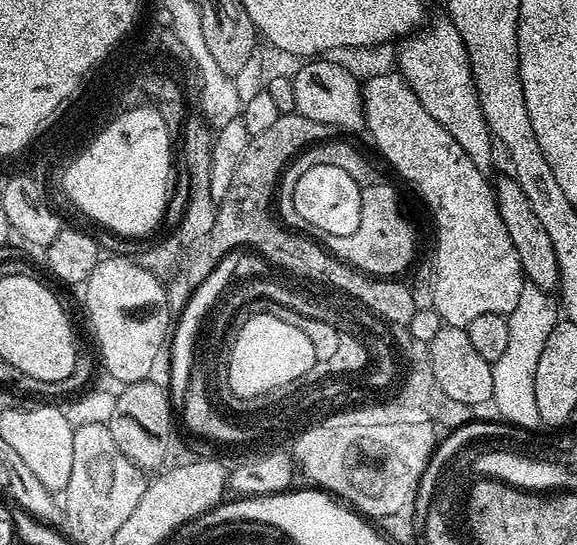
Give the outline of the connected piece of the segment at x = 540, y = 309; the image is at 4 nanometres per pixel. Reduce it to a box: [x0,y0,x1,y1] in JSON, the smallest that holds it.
[491,281,558,432]

